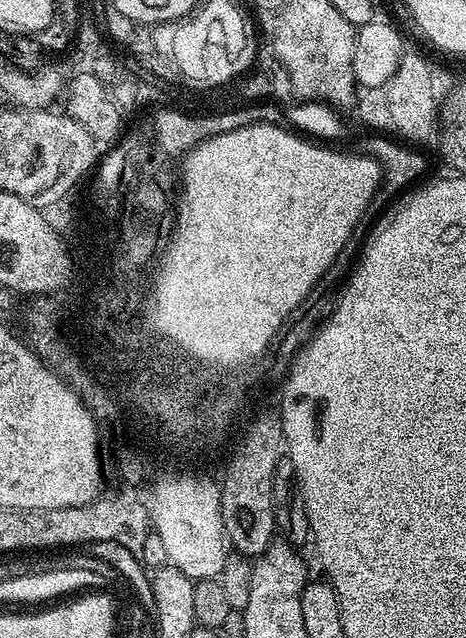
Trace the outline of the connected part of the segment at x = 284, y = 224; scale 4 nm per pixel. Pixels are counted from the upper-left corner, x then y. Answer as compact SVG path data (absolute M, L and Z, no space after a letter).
M249 123L246 127L237 128L234 126L227 133L213 136L204 143L198 144L180 164L182 166L181 177L179 173L181 196L175 199L177 224L173 227L173 236L170 237L169 244L164 244L159 255L159 262L152 272L151 284L144 297L143 318L145 317L145 323L151 330L165 339L170 339L175 346L181 347L180 350L185 355L196 352L198 359L206 358L213 361L219 368L241 369L244 363L252 364L269 351L271 344L277 339L277 331L284 325L288 315L304 304L309 292L335 261L336 254L343 249L345 243L354 238L353 230L356 229L361 214L368 209L377 187L379 191L383 183L381 164L376 159L366 154L348 155L345 151L328 151L325 148L328 146L318 145L292 130L289 131L284 131L273 123Z

